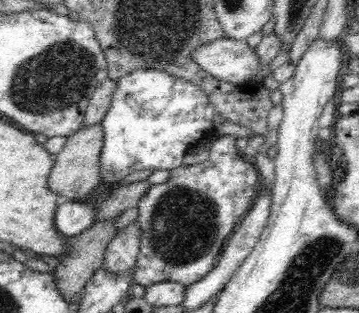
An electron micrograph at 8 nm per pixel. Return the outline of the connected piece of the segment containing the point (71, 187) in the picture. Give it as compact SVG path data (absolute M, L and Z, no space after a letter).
M95 123L82 126L76 133L67 138L64 147L53 157L54 165L48 175L48 186L52 192L60 194L62 200L84 200L101 187L100 151L104 145L102 124Z

